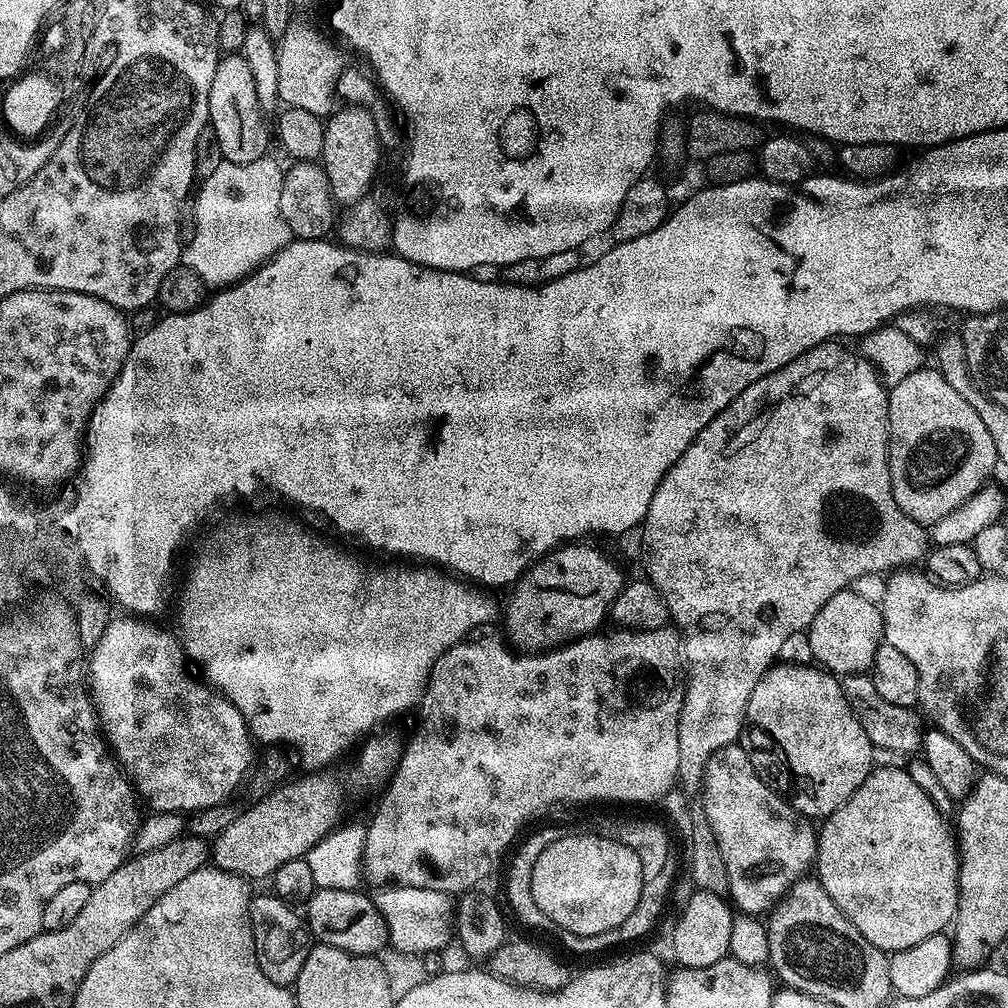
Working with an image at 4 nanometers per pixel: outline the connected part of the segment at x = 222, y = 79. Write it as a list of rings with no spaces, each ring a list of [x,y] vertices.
[[[228,54],[221,59],[214,74],[214,82],[210,82],[210,106],[208,107],[208,123],[210,132],[216,135],[216,144],[225,161],[230,164],[249,164],[261,159],[268,148],[270,128],[264,125],[265,113],[258,104],[254,90],[253,75],[246,61],[240,54]]]

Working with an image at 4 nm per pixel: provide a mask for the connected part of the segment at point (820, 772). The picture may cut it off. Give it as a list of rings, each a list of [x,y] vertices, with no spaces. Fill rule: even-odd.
[[[780,662],[769,668],[758,686],[754,686],[754,694],[750,694],[744,722],[742,747],[751,755],[756,773],[801,816],[823,818],[834,814],[834,810],[847,802],[872,773],[874,763],[870,738],[866,738],[862,722],[858,722],[854,710],[850,710],[840,680],[819,666]]]

